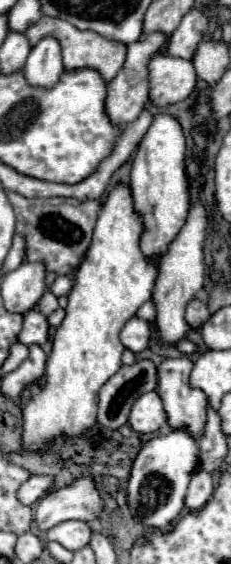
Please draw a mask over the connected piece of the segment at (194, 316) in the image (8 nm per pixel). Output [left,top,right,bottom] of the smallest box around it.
[186,299,210,327]

